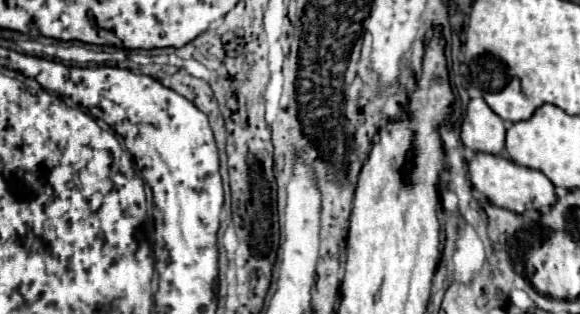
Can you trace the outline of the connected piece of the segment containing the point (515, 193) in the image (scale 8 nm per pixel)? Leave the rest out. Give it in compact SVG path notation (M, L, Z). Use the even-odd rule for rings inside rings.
M477 152L471 160L467 160L467 168L469 168L469 180L471 180L473 188L477 188L489 202L493 202L499 208L521 214L531 208L537 210L541 206L551 206L555 202L555 190L553 190L555 186L551 184L551 180L545 174L519 166L519 164L507 160L505 156Z

